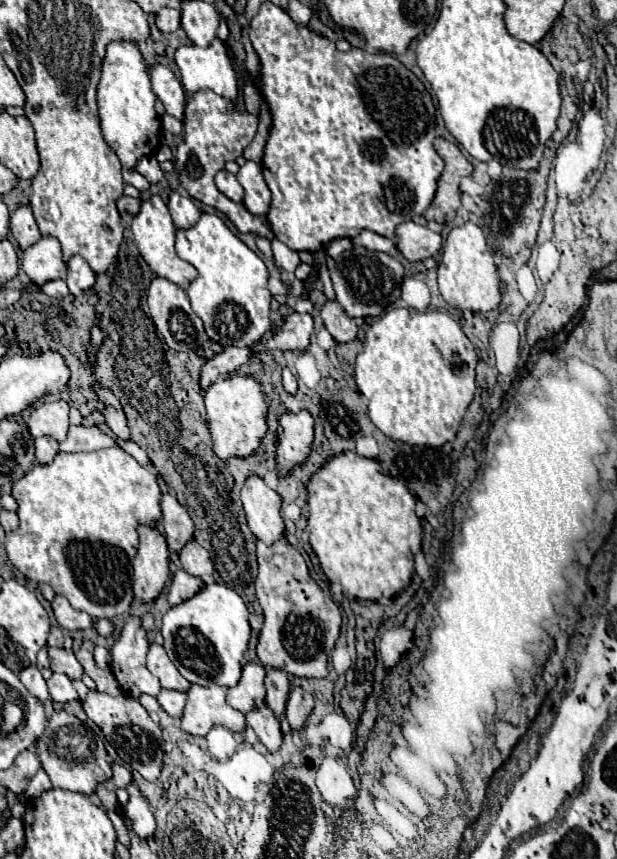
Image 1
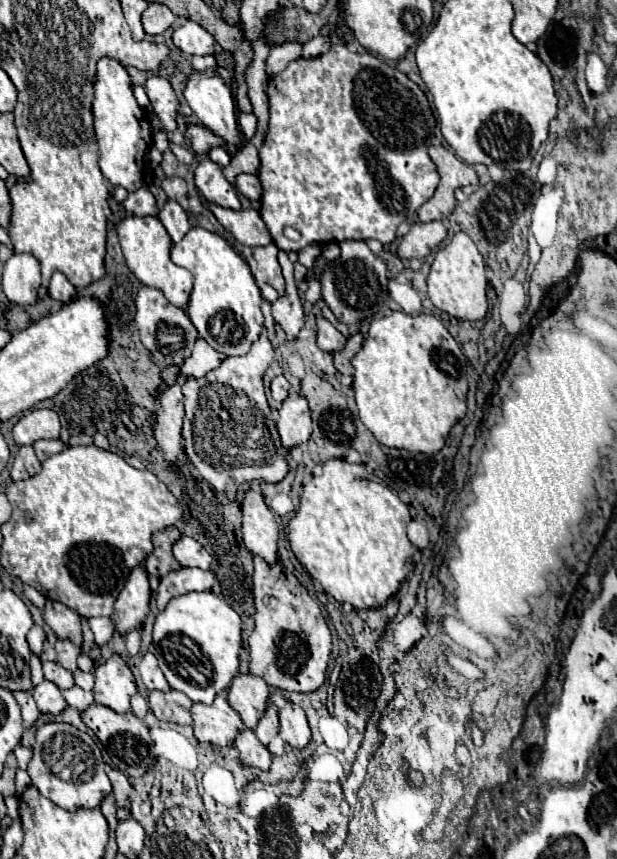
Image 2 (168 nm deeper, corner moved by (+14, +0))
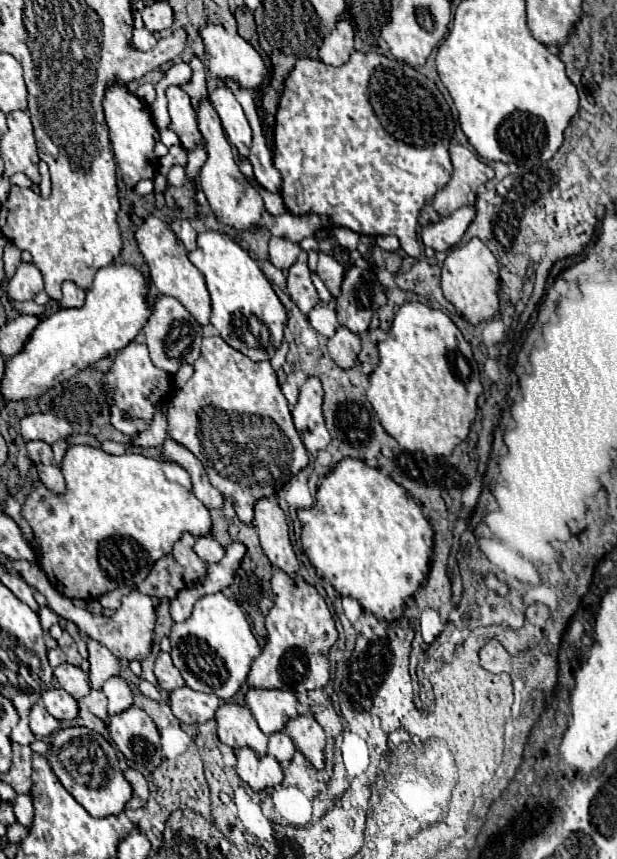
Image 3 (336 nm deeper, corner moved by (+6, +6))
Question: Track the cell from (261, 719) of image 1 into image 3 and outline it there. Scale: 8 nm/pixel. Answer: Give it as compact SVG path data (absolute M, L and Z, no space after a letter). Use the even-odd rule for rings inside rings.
M239 748L237 750L237 774L243 784L247 784L253 792L265 792L267 788L275 788L283 782L283 770L273 756L257 758L253 750Z

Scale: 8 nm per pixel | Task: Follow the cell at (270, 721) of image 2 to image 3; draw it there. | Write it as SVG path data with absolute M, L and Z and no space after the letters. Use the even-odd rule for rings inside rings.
M277 732L277 734L269 736L269 756L273 756L283 768L291 762L295 752L297 750L285 732Z

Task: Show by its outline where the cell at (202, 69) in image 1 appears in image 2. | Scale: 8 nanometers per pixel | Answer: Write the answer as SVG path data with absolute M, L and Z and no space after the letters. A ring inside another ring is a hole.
M217 66L215 68L207 68L207 70L193 70L187 76L187 84L185 84L183 96L185 96L187 104L189 104L189 108L201 120L201 124L205 124L213 132L217 132L217 136L221 136L227 144L241 144L241 136L239 136L239 130L237 130L237 118L235 118L233 94L231 94L229 86L225 84L225 80L219 76Z

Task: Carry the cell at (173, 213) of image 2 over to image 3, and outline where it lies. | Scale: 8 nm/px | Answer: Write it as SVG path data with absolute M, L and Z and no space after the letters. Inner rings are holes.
M175 218L171 222L171 230L177 234L177 238L185 244L187 252L193 252L197 248L197 230L191 226L189 220L179 220Z

